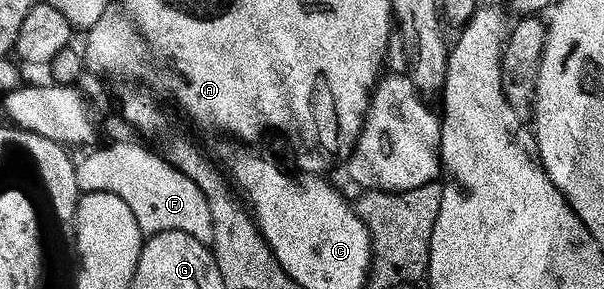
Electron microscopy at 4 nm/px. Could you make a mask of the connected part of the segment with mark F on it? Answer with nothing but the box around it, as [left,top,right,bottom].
[76,141,212,238]

